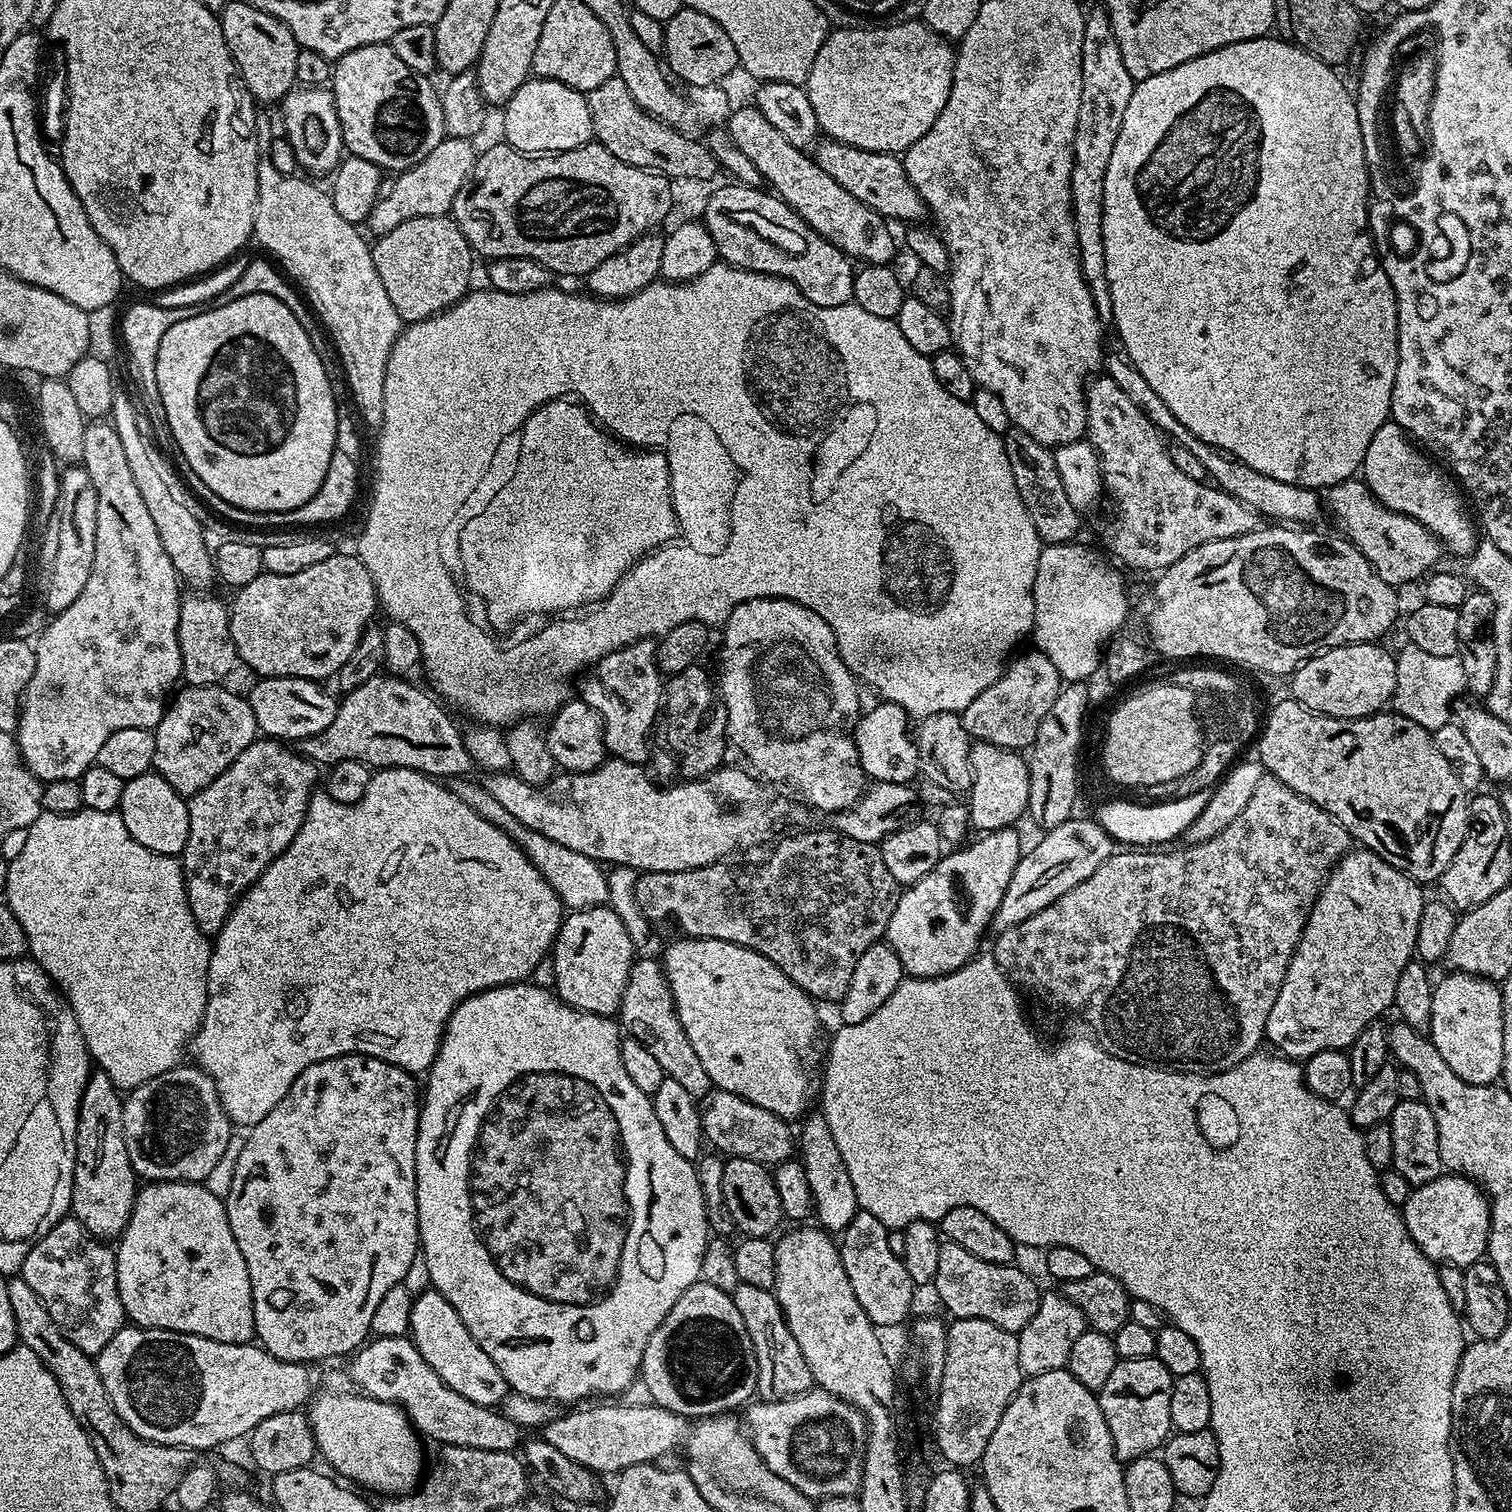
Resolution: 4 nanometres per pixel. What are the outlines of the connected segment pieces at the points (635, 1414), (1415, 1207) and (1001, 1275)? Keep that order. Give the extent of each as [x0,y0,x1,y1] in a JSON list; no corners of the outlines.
[[542,1402,690,1474],[1402,1174,1490,1270],[934,1240,1042,1334]]

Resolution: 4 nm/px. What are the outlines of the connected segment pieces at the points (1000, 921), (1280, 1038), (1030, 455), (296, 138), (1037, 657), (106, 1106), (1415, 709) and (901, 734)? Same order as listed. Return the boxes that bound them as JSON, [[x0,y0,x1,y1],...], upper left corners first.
[[990,818,1114,934],[1264,846,1426,1062],[1002,426,1082,545],[279,86,345,174],[959,650,1062,750],[71,1071,138,1242],[1391,644,1465,731],[853,702,920,783]]

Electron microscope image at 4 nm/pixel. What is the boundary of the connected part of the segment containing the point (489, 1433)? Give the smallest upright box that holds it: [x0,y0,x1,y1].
[348,1336,522,1452]

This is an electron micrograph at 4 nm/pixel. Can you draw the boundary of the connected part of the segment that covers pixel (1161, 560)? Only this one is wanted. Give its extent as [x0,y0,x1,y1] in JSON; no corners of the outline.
[1086,374,1258,574]

